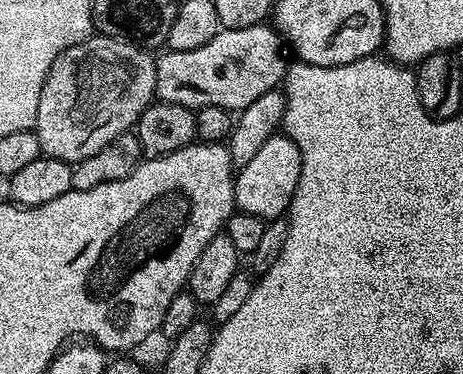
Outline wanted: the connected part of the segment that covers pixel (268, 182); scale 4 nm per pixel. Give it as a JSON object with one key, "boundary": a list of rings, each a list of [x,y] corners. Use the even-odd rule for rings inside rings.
{"boundary":[[[276,134],[256,150],[256,155],[237,169],[234,177],[234,207],[239,212],[256,214],[256,218],[267,222],[285,217],[300,182],[302,155],[300,146],[284,134]]]}

